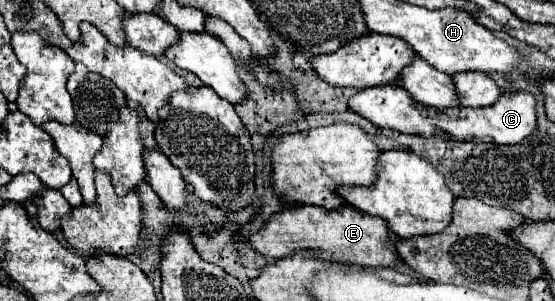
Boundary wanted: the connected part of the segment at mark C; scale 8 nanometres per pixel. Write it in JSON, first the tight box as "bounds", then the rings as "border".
{"bounds":[348,84,536,144],"border":[[[396,84],[364,88],[348,100],[350,110],[370,120],[380,128],[392,128],[406,134],[430,136],[450,136],[452,140],[470,140],[470,142],[492,142],[492,144],[516,144],[522,142],[532,128],[536,128],[536,110],[534,96],[528,92],[504,92],[498,102],[488,108],[430,108],[418,104],[410,94]]]}

